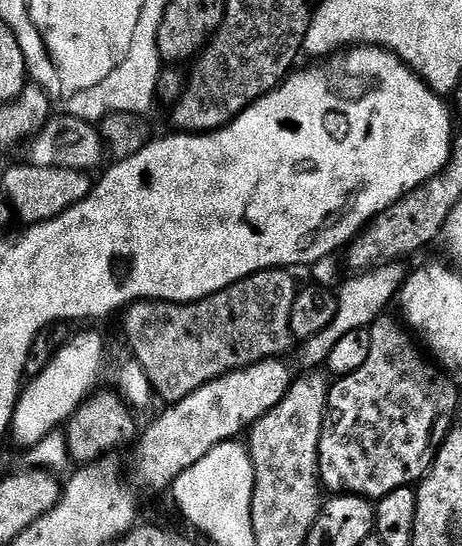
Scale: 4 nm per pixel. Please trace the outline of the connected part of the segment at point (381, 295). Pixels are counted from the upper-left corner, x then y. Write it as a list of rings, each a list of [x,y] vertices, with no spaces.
[[[379,263],[369,271],[358,271],[342,285],[342,290],[337,290],[336,296],[338,306],[336,307],[336,317],[320,335],[312,335],[301,342],[302,350],[298,353],[298,361],[303,365],[303,370],[314,371],[319,367],[325,366],[328,355],[332,355],[332,347],[336,347],[336,342],[344,335],[349,335],[351,331],[360,331],[369,329],[379,317],[387,312],[390,300],[395,300],[399,294],[404,280],[408,275],[408,269],[405,269],[402,263]]]

